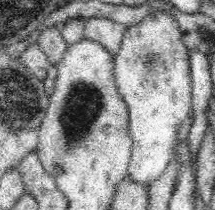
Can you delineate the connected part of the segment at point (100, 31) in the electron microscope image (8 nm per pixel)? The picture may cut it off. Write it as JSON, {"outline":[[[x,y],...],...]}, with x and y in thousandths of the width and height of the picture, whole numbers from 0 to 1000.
{"outline":[[[414,86],[395,119],[386,167],[395,186],[465,205],[526,276],[553,252],[586,129],[563,110],[512,100],[507,90]]]}

